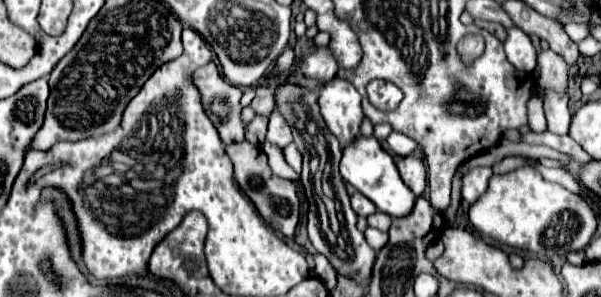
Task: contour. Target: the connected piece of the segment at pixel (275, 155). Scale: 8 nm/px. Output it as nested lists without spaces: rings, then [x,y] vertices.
[[[264,142],[262,150],[266,152],[266,156],[268,156],[268,164],[270,164],[270,168],[272,168],[272,172],[274,172],[276,176],[286,178],[286,180],[298,180],[298,178],[300,178],[300,176],[286,164],[284,154],[282,154],[280,148],[276,148],[276,146],[270,144],[270,142]]]

